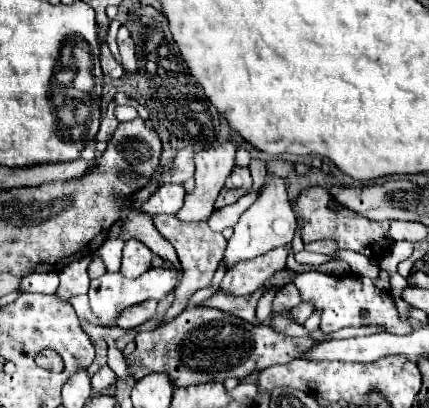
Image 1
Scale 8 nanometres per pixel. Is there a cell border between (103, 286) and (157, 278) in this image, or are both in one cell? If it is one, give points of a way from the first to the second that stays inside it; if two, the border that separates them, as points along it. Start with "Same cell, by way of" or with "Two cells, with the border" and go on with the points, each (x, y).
Same cell, by way of (112, 281), (116, 295)

